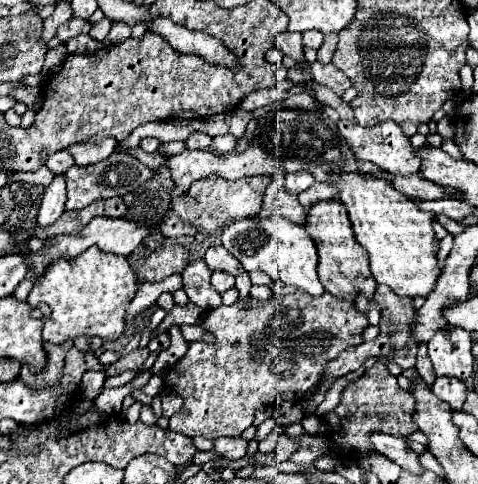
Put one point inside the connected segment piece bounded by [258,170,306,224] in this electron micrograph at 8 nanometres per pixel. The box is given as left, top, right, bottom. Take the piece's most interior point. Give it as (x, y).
(277, 202)

